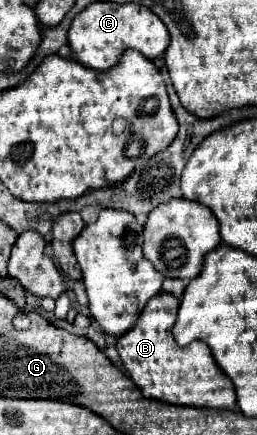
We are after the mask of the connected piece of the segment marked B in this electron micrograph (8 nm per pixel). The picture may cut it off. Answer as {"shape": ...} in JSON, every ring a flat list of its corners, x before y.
{"shape":[[159,291,145,309,139,313,137,323,123,335,117,337,119,357,137,383,143,397,167,401,171,405,193,405,193,407,213,407,213,409,233,409,235,407,235,387,231,379,217,367,207,343,195,341,187,347,179,347,171,335,175,323,179,301,165,291]]}

